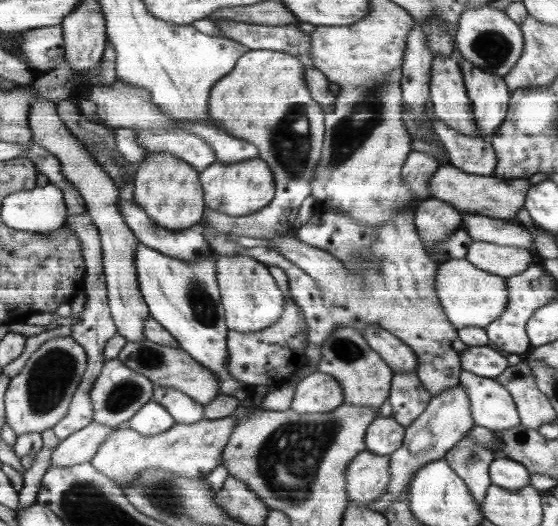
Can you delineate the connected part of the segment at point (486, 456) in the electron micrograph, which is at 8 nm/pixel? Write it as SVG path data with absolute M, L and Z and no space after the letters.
M470 437L459 440L444 457L455 472L463 477L471 495L480 504L486 500L487 492L494 483L490 477L490 466L496 454L480 443L473 443Z

